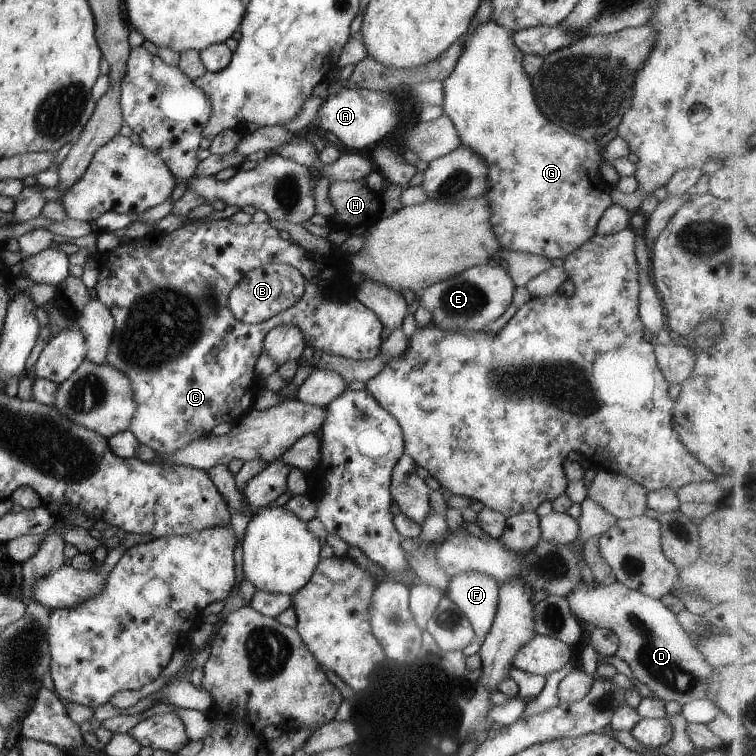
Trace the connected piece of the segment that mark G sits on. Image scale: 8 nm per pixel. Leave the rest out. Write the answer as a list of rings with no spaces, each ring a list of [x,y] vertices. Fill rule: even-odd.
[[[487,19],[485,22],[478,24],[477,27],[466,36],[462,53],[459,55],[458,61],[451,69],[451,74],[442,80],[443,100],[440,104],[443,109],[443,114],[448,116],[453,126],[456,128],[460,138],[460,144],[470,148],[476,152],[486,162],[487,171],[487,186],[483,196],[488,200],[490,215],[491,230],[495,233],[496,242],[499,243],[501,251],[525,251],[531,254],[536,254],[548,259],[561,258],[562,260],[571,254],[576,248],[579,248],[586,240],[589,240],[596,234],[596,224],[601,216],[601,213],[611,204],[609,197],[610,184],[601,179],[599,172],[599,162],[610,162],[619,157],[626,157],[630,152],[627,143],[621,137],[611,139],[601,150],[597,150],[599,139],[593,141],[583,140],[581,137],[565,132],[564,128],[549,122],[538,109],[536,105],[533,89],[531,88],[530,77],[525,74],[522,67],[522,52],[512,43],[513,31],[507,30],[503,25],[497,24],[493,19]]]

